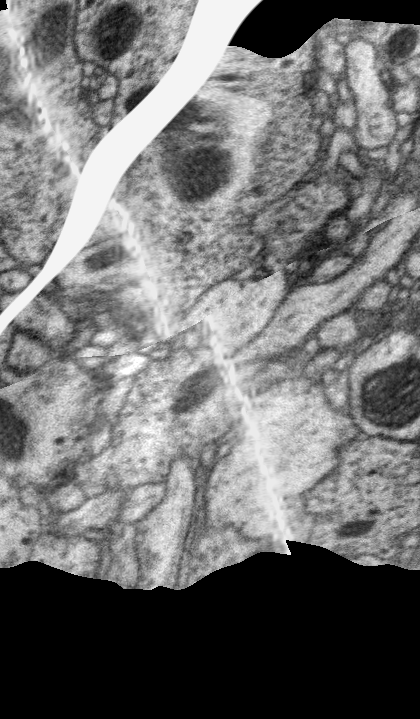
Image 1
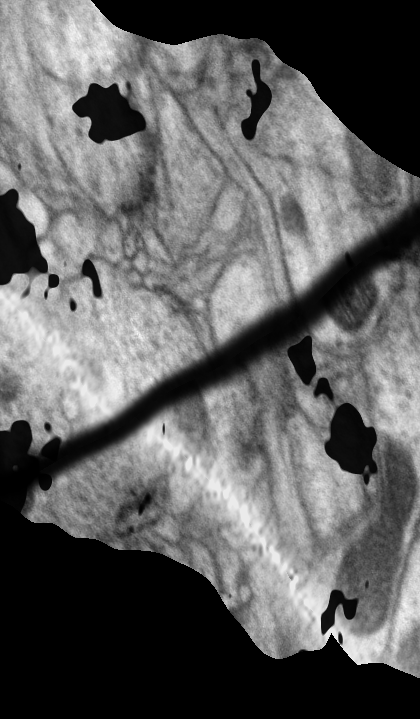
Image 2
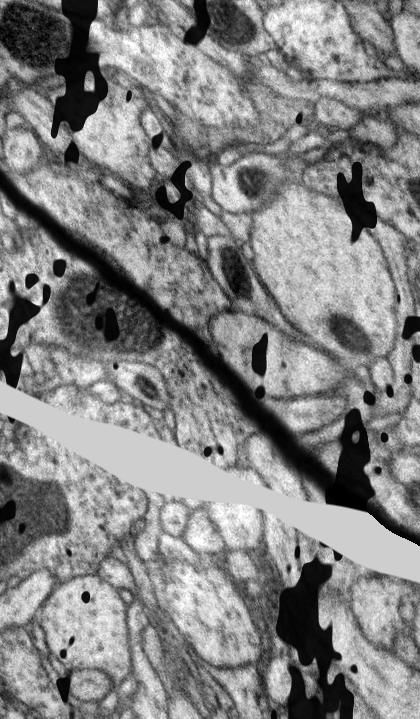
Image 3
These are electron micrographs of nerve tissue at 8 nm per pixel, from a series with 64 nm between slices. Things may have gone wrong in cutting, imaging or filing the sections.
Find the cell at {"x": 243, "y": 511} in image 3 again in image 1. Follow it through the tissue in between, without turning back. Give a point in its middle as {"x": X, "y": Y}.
{"x": 24, "y": 354}

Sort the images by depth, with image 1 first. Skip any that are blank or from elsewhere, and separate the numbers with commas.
1, 2, 3

